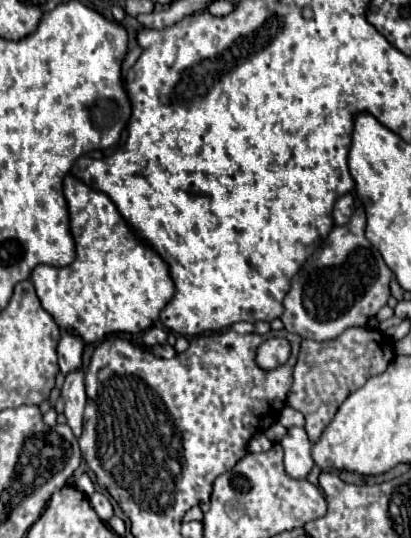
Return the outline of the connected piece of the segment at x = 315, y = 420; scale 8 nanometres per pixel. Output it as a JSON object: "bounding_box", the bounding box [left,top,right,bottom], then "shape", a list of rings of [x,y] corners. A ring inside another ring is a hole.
{"bounding_box":[287,327,393,443],"shape":[[[351,327],[333,341],[303,341],[299,359],[295,365],[295,381],[287,403],[301,411],[307,419],[305,431],[311,443],[317,443],[329,421],[333,421],[337,409],[345,397],[357,391],[365,381],[377,373],[383,373],[393,359],[393,341],[375,329]]]}

